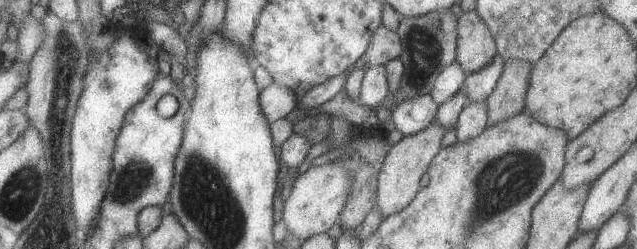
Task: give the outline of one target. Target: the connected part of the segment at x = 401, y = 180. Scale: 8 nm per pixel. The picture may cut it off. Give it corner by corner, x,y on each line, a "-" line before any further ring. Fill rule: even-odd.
432,123
428,128
416,134
402,137
401,140
390,147
385,156
382,170
377,182
377,206
383,218
399,213
407,204
414,200
420,186
420,178
428,172
433,158
442,148
442,138
446,130
440,123

